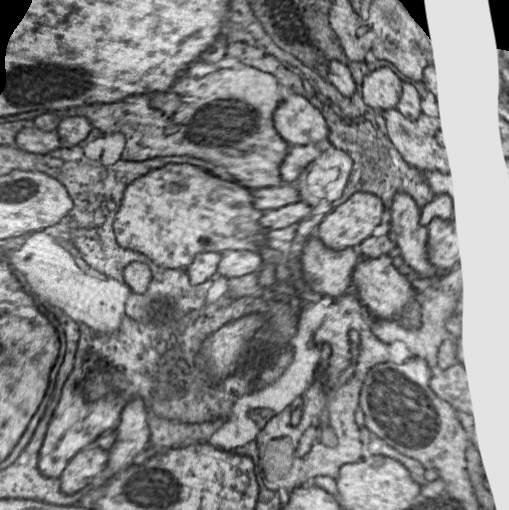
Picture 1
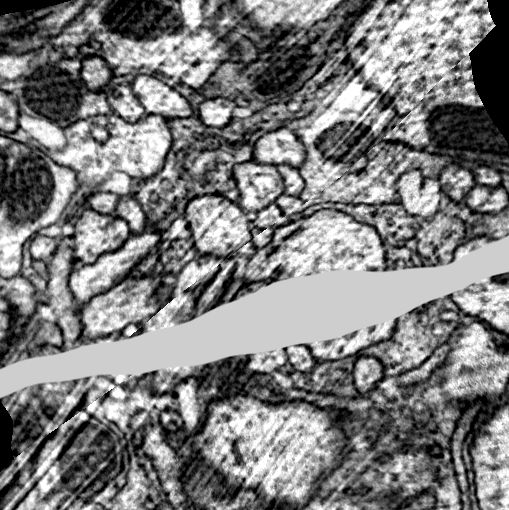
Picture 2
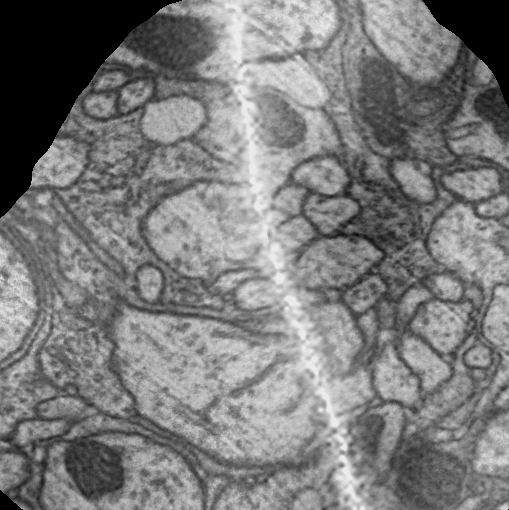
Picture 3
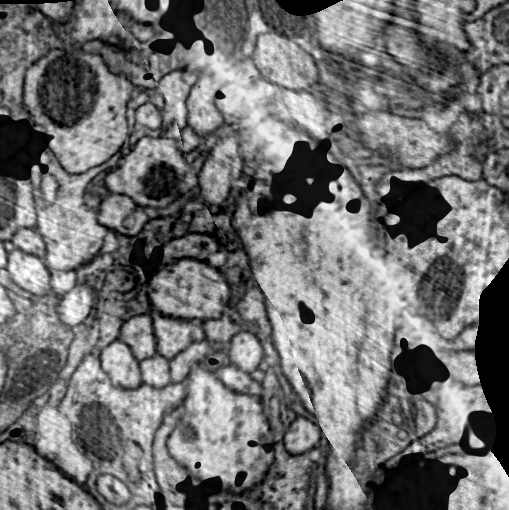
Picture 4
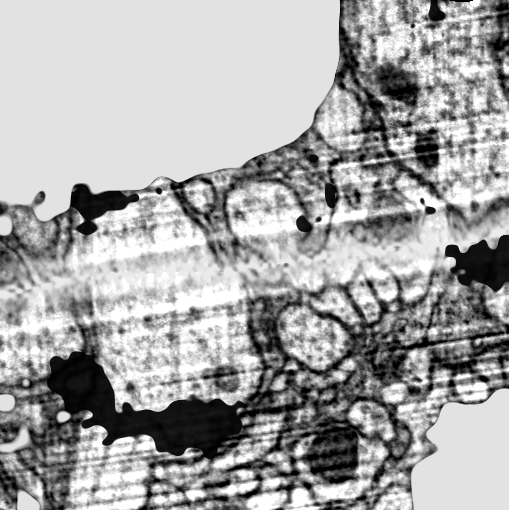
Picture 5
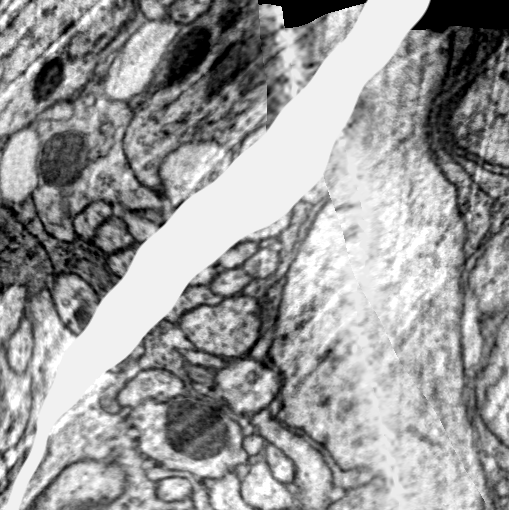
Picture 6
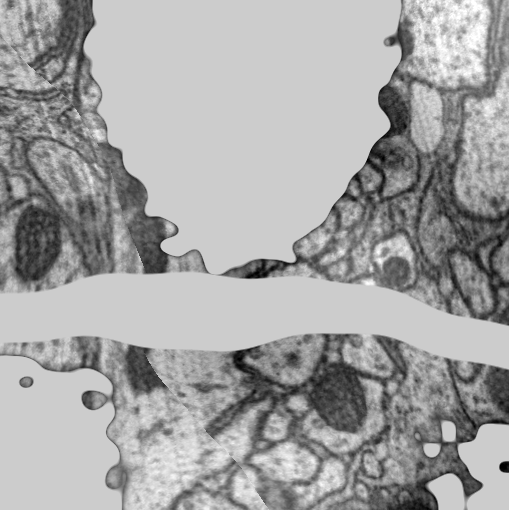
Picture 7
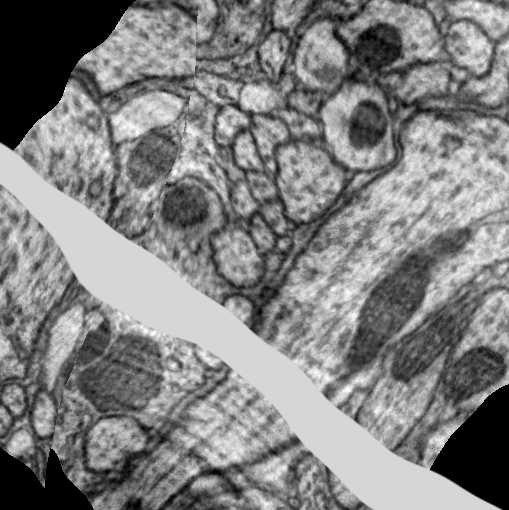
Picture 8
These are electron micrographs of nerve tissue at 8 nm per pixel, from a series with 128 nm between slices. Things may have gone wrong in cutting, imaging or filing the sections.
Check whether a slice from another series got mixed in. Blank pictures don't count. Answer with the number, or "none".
none

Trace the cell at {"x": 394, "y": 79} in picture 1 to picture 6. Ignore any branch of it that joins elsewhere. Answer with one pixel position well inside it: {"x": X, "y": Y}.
{"x": 7, "y": 311}

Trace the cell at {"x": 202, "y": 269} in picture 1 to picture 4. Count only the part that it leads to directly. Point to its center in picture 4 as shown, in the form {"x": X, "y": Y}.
{"x": 239, "y": 381}

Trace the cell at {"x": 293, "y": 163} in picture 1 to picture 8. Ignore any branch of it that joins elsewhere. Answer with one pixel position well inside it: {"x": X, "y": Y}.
{"x": 261, "y": 186}

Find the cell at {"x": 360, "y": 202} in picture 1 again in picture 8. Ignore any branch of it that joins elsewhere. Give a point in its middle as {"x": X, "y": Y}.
{"x": 310, "y": 181}

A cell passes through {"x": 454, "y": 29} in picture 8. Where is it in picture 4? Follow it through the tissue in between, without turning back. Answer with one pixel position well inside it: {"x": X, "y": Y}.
{"x": 202, "y": 115}

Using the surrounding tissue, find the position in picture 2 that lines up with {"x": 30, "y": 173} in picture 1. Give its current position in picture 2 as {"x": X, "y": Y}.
{"x": 492, "y": 233}

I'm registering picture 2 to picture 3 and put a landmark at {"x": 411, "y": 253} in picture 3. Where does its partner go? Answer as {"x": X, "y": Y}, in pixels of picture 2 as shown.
{"x": 166, "y": 185}

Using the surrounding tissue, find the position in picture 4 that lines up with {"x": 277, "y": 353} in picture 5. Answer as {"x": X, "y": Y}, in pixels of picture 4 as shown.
{"x": 230, "y": 268}

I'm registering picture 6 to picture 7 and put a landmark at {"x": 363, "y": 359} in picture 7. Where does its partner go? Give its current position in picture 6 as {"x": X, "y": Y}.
{"x": 159, "y": 393}

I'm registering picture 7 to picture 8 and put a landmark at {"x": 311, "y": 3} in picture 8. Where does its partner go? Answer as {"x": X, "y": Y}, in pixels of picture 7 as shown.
{"x": 410, "y": 380}

